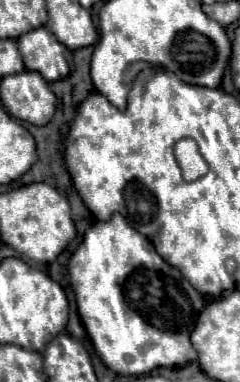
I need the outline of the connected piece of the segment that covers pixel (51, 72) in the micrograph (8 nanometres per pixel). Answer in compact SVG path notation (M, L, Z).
M41 26L17 38L25 68L39 72L45 80L55 82L69 74L73 52L65 48L49 28Z

